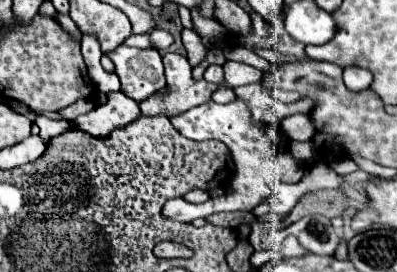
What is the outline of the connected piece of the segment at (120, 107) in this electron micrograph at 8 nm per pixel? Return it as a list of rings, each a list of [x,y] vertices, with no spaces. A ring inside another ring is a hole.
[[[121,91],[109,93],[109,101],[97,105],[89,115],[81,115],[75,119],[75,129],[87,131],[91,137],[103,139],[113,129],[123,129],[125,125],[137,121],[141,117],[137,103],[125,97]]]

